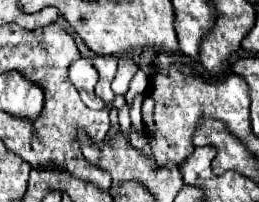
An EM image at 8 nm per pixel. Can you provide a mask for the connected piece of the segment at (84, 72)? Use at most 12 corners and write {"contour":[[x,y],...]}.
{"contour":[[80,58],[70,66],[70,82],[88,108],[106,106],[94,96],[98,72],[92,60]]}

